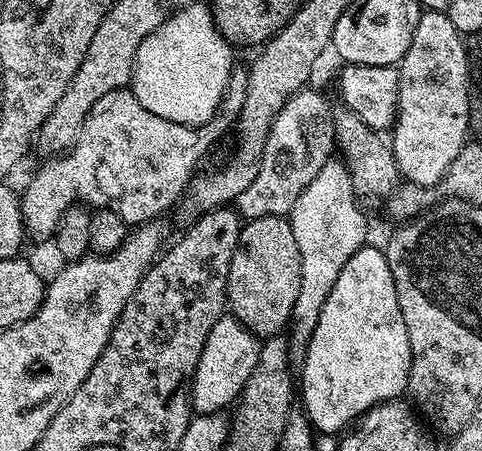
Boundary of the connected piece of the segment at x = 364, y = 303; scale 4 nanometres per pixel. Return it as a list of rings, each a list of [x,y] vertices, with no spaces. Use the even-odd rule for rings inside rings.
[[[363,246],[357,253],[353,253],[353,257],[349,257],[349,261],[345,261],[345,269],[341,269],[341,273],[337,277],[337,285],[333,285],[333,289],[321,309],[321,317],[317,321],[317,327],[313,329],[313,333],[311,334],[307,353],[301,359],[301,363],[303,363],[304,407],[302,410],[305,412],[310,426],[319,433],[342,432],[344,428],[354,423],[360,415],[366,413],[371,407],[387,403],[391,400],[398,400],[401,396],[399,394],[404,394],[407,391],[407,378],[409,377],[409,369],[411,368],[409,333],[405,333],[405,317],[401,317],[401,305],[397,305],[397,289],[393,285],[393,273],[389,273],[386,254],[380,248],[378,251],[377,248],[371,246]]]

